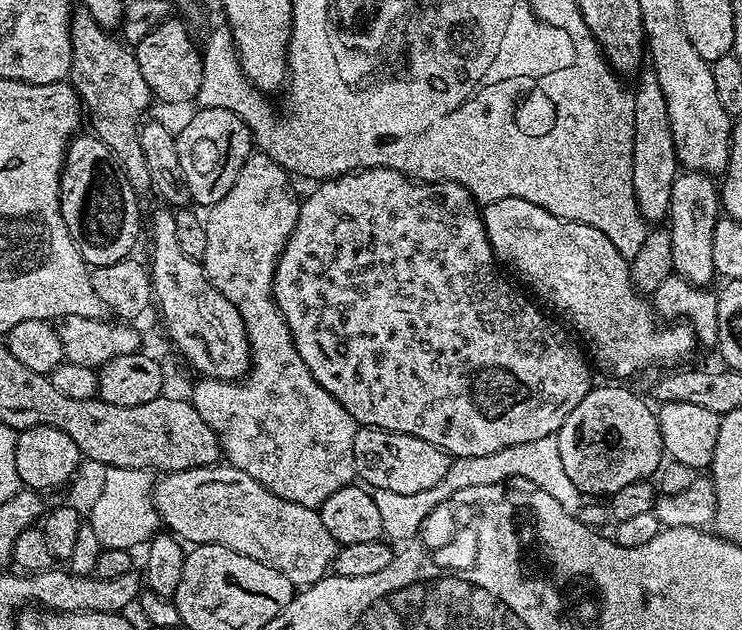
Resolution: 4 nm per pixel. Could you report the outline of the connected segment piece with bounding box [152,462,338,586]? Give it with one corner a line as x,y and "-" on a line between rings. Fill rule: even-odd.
227,462
161,475
152,489
152,503
156,506
156,513
160,515
163,527
181,541
192,546
217,544
226,546
238,554
246,554
246,558
254,558
278,570
278,574
286,574
293,586
316,584
324,579
329,575
332,560
336,557
337,542
330,530
322,526
322,518
317,509
298,506
298,502
286,502
286,498
270,494
270,490
254,482
250,474
242,474
242,470
232,467

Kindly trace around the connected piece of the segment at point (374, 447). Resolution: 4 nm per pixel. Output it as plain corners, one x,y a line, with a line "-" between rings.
367,426
357,427
354,434
356,474
372,490
394,490
394,494
418,494
418,490
430,490
430,486
438,486
438,482
446,478
449,463
448,453
410,434
384,432

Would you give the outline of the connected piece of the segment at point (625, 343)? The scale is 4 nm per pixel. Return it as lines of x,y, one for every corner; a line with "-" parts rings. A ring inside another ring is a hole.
498,198
498,202
493,204
483,205
482,215
484,217
484,229
488,231
488,241
492,247
492,253
496,255
497,261
501,265
513,268
534,291
535,295
539,297
545,305
553,304
562,315
563,319
567,321
573,329
574,327
580,331
579,339
586,345
588,343
587,351
592,351
591,359
601,364
606,371
612,376
632,376
635,372
640,372
643,368
648,368
651,364
674,364
670,366
676,366
679,360
684,360
691,354
692,348
697,347
696,334
693,325
688,322
672,322
669,328
659,328
657,317
654,315
651,303
641,293
636,291
635,286
631,282
631,270
629,268
629,261
619,250
614,246
614,242
610,242
610,238
606,238
606,234
602,234
602,230
594,230
594,226
586,226
582,222
574,222
573,220
567,220
566,218
558,218
554,214
550,214
550,210
546,210
542,206
534,206
534,202
526,202
526,198

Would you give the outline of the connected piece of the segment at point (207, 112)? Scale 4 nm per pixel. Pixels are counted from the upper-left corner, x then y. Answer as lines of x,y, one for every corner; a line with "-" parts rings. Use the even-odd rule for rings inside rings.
202,108
193,113
184,129
175,133
178,166
191,203
211,206
226,195
230,186
234,186
242,166
253,155
254,133
242,118
238,118
238,114
225,108

